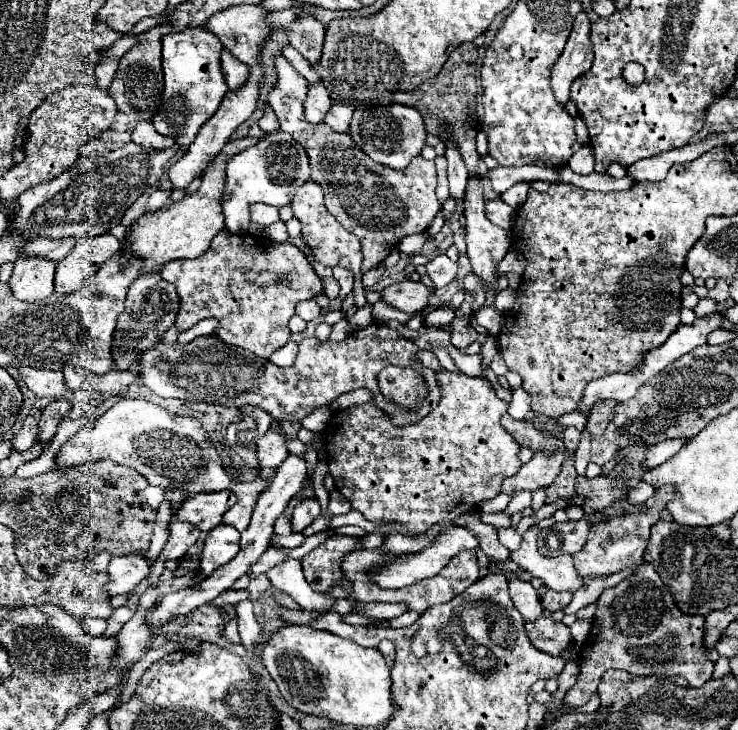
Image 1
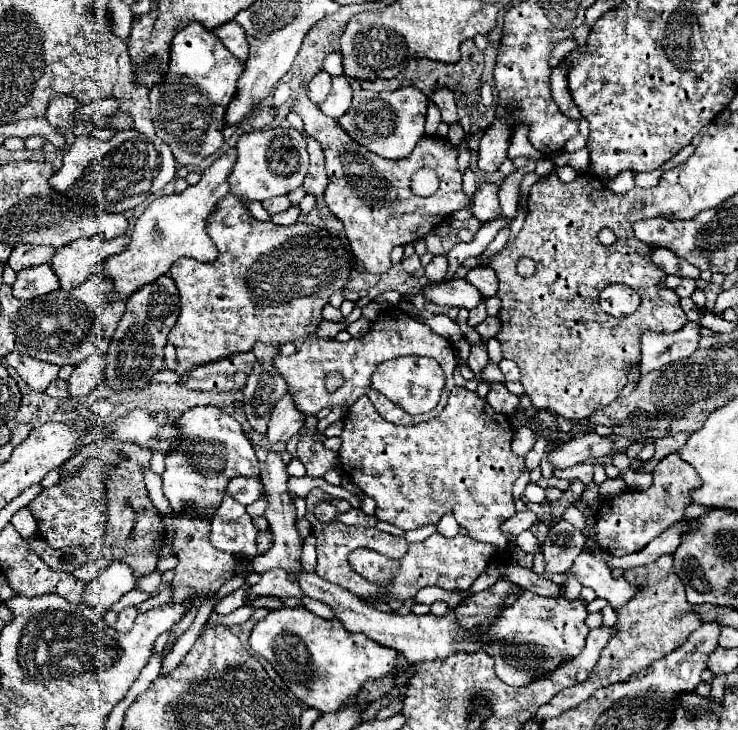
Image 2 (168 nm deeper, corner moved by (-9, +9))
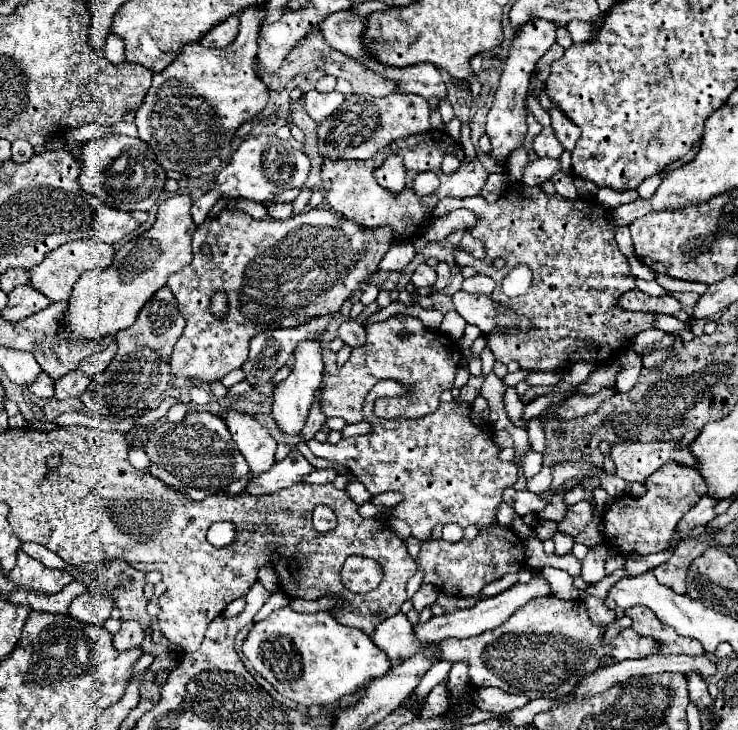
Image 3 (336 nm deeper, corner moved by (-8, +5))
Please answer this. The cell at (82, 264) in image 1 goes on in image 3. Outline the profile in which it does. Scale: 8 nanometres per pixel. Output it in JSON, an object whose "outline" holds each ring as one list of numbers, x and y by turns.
{"outline":[[96,238,66,242,58,250,50,252,40,264,30,268,30,286,40,290,42,294,46,294,52,302,66,300,70,296,70,290,74,288,74,282,80,278,80,274,86,272,86,270,104,270,104,268,108,268,110,262,114,260,114,252,116,250,114,250,112,244,98,242]]}

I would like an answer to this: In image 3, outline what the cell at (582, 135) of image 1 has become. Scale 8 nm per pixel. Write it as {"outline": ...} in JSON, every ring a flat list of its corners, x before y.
{"outline":[[538,158,534,162,528,162,524,176,522,176,522,184,526,184,528,188,540,186,544,180,550,180,558,172,560,172,560,160]]}

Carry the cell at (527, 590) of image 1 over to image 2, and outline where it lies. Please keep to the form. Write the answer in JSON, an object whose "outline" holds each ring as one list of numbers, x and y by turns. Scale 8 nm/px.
{"outline":[[455,386,441,414,423,424,395,426,385,422,367,396,361,396,347,410,343,422,343,444,339,448,341,466,345,466,351,482,359,486,365,496,371,496,377,502,375,516,379,520,385,520,403,530,417,530,425,524,431,524,431,518,439,520,447,512,453,512,459,526,465,528,471,538,507,548,507,538,501,532,501,524,515,514,511,488,525,464,525,458,511,452,513,426,509,416,495,412,487,400,479,398,475,392,469,392,463,386]]}

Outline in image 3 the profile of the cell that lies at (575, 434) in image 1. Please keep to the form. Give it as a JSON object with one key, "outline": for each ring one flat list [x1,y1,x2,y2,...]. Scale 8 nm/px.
{"outline":[[676,440,670,442,616,442,612,444,608,458,616,464,616,474,630,482,644,482,668,460,676,460,684,466,696,466,688,448,674,450]]}

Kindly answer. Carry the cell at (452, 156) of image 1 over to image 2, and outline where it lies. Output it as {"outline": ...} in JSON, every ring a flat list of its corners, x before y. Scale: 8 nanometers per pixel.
{"outline":[[437,88,435,94,431,94,431,100,439,106,443,114,443,122,453,124,457,122,457,104,455,104,455,94,449,88]]}

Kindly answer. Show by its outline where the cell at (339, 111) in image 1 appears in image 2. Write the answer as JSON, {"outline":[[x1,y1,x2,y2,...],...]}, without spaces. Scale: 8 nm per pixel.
{"outline":[[345,76,341,78,333,78,333,88,331,94,325,98,323,104,319,104,319,110,329,116,329,118,339,118,339,114,345,114,351,106,353,100,353,88,349,86,349,82,345,80]]}

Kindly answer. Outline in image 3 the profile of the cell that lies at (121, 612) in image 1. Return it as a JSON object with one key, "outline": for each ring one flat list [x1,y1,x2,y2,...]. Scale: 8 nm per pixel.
{"outline":[[124,620,118,634,114,634,114,648,116,650,130,650,134,646,140,646,144,640,144,632,140,622]]}

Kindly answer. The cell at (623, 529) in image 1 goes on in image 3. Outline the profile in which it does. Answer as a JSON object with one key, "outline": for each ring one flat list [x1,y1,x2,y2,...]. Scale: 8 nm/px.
{"outline":[[666,462,666,466,650,474,646,480,646,494,642,498,620,496,602,514,604,542,612,552,622,556,644,556,666,550,672,534,676,532,676,524,686,514,686,510,694,508,694,502,702,498,702,492,706,494,706,484,698,470,690,466,678,466,678,462]]}

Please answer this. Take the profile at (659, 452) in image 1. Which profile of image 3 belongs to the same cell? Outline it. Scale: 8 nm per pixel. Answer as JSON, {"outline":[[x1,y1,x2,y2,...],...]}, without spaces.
{"outline":[[504,502,496,508,496,518,498,518,498,524,500,524,500,526,508,526,508,528,510,528,516,516,518,516,518,514,516,514,516,510,514,510,512,506,504,504]]}

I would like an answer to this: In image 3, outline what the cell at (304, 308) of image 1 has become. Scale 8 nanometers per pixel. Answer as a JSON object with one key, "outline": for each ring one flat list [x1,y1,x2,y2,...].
{"outline":[[344,320,338,328,338,336,352,348,362,346,366,342,366,332,364,326,358,320]]}

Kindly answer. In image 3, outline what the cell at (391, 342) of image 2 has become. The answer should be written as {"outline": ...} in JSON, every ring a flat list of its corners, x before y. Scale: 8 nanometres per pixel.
{"outline":[[396,314,384,322,370,324,366,328,366,344,352,350,348,362,340,368,336,354,330,348,322,348,324,360,324,388,318,402,326,416,340,416,348,424,362,422,362,406,368,390,382,378,394,380,418,380,418,388,406,398,378,398,374,402,374,414,384,420,418,420,432,414,440,406,440,394,454,386,456,368,462,360,462,350,456,342,436,330,428,330,418,318]]}

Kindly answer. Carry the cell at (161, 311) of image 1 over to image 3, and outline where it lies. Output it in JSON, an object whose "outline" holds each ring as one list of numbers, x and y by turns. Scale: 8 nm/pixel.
{"outline":[[168,286,160,288,146,306,142,306,134,326,120,330,116,336,118,352,110,366,90,380,86,392,80,394,84,406,104,416,132,416,136,410,148,408,170,388,170,354,184,330,184,318,176,298]]}

